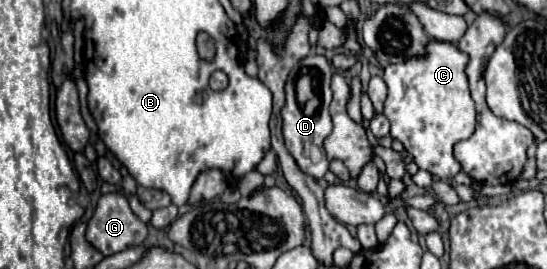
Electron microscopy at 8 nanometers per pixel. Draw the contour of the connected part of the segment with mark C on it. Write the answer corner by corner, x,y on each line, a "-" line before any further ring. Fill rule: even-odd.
431,40
427,46
425,58
409,58
401,64
391,64
385,68
385,74
383,74
383,80
389,88
383,114
391,122
391,138
399,140
405,146
407,154
413,156
415,164
421,170
431,172
439,180
453,180
463,170
461,164
455,160
453,146
459,140
467,140
475,132
475,104
469,96
469,84
465,76
467,60
469,60
467,54
459,52
455,44

